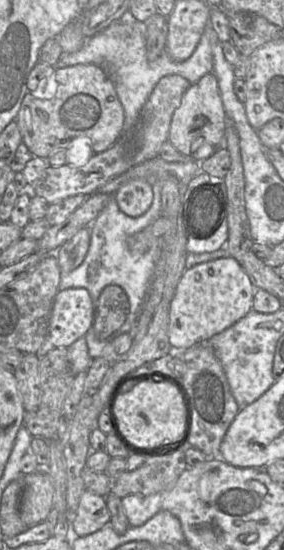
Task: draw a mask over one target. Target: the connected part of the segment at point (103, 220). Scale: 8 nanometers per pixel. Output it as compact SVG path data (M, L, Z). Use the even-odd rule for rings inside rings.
M152 185L152 189L153 202L149 210L138 217L130 217L124 214L118 207L114 195L110 195L107 205L90 226L91 240L85 259L75 270L69 273L61 273L58 287L59 291L69 288L85 288L91 296L95 309L102 290L108 285L121 287L128 296L129 313L125 322L117 331L105 340L100 340L96 337L93 326L85 334L84 338L87 342L88 352L92 360L101 357L102 351L107 343L119 335L133 331L146 300L156 262L160 258L161 250L163 250L164 241L163 239L157 239L144 254L132 254L127 243L127 238L149 227L160 217L161 185ZM92 263L98 263L99 269L98 273L93 278L90 278L88 276L88 267Z

